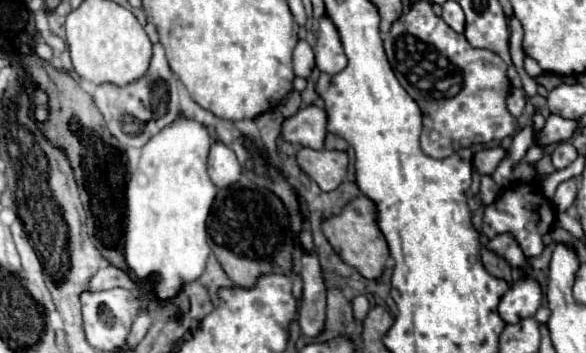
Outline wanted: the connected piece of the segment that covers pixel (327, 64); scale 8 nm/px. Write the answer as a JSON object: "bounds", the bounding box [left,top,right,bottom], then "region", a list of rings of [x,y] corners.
{"bounds":[316,16,346,74],"region":[[[324,16],[318,22],[320,30],[318,30],[318,42],[316,42],[316,66],[320,68],[320,72],[326,74],[338,74],[340,70],[344,70],[346,66],[346,56],[340,44],[340,36],[336,32],[336,26],[332,26],[332,22]]]}

